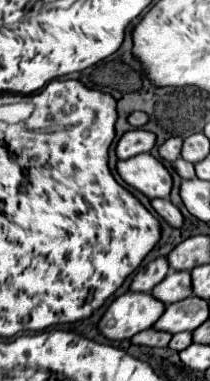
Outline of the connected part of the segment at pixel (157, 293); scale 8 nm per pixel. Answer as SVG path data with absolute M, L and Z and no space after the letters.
M169 272L167 274L167 280L159 282L157 288L153 288L151 292L157 300L165 302L165 304L173 304L173 302L179 302L179 300L185 300L193 294L193 288L191 288L191 272Z

